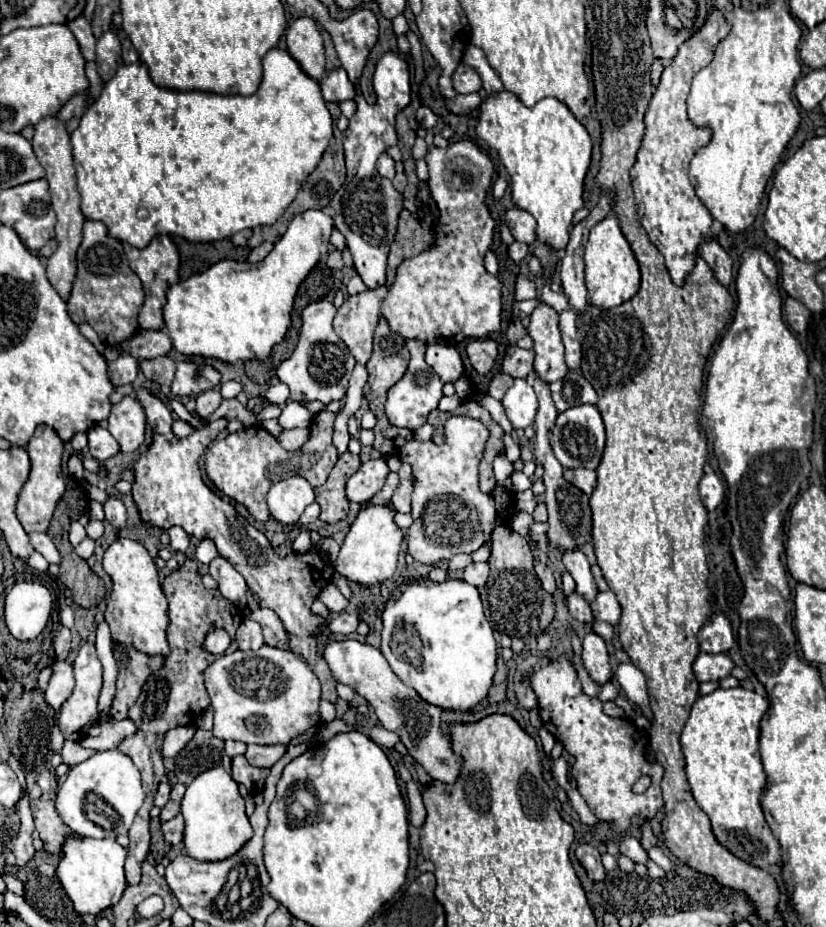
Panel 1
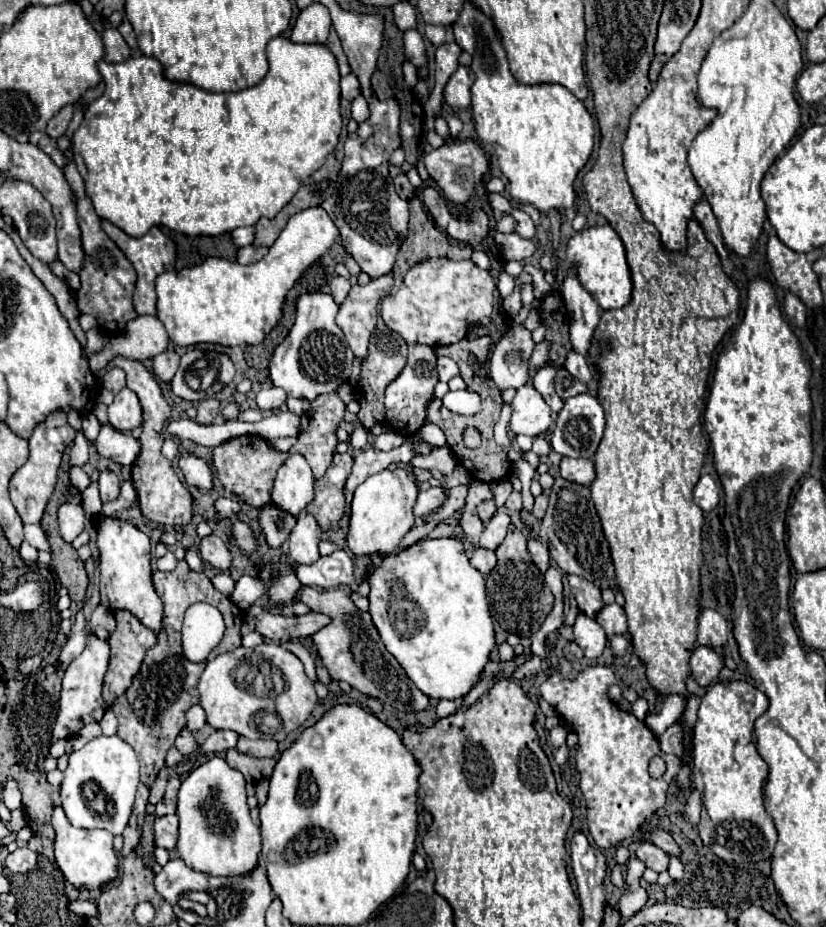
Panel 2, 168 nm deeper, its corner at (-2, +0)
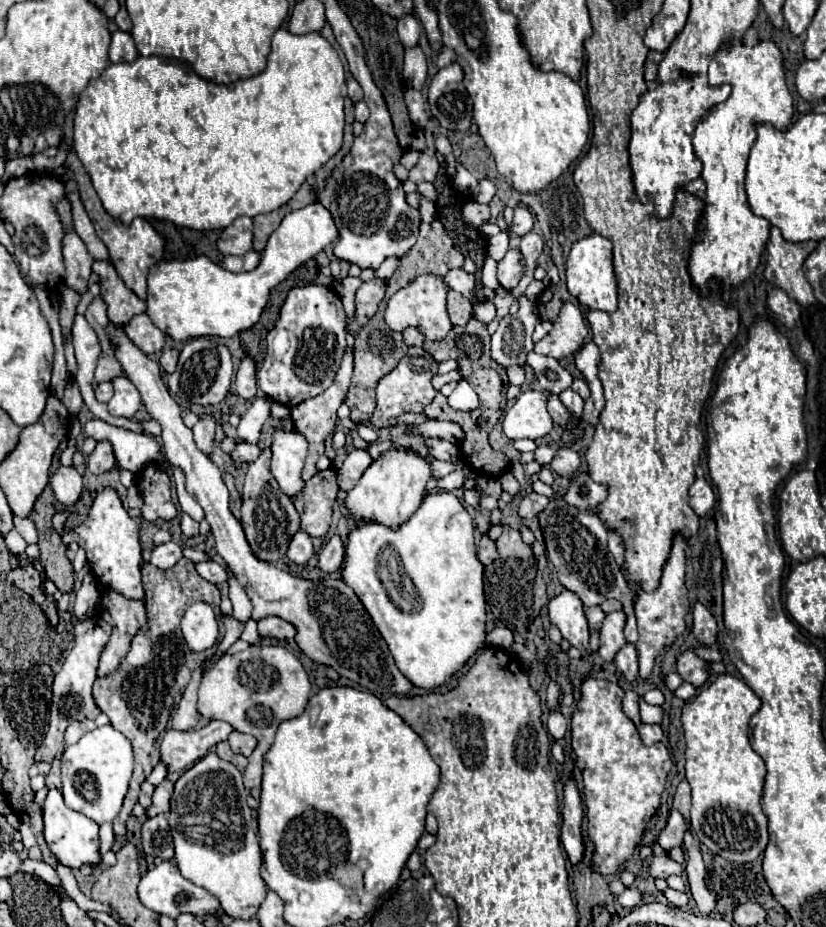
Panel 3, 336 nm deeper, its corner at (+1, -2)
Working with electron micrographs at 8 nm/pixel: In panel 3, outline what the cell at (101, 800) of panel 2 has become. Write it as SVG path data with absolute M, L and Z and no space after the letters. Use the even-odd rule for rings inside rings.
M112 725L98 727L86 733L78 743L66 747L62 755L62 795L64 803L88 819L102 823L112 823L120 809L128 791L128 783L132 777L134 757L130 741L118 733Z

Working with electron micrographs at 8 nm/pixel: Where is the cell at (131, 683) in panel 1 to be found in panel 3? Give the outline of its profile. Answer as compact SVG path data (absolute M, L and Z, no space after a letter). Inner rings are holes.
M104 593L100 611L102 619L112 625L112 635L106 649L102 651L98 669L98 677L104 679L118 669L118 665L130 651L132 637L140 627L146 625L146 611L142 601L130 601L126 597L118 597L118 593Z

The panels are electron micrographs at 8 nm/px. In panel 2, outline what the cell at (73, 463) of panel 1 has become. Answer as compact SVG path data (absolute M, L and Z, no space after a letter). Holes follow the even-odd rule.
M77 431L77 437L71 447L71 465L85 465L89 461L89 443L83 431Z

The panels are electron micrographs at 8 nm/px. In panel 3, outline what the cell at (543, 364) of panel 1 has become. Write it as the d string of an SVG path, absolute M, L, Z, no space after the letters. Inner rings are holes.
M550 395L550 397L548 397L548 413L552 415L554 423L558 423L560 427L568 427L568 423L570 423L570 415L568 415L566 407L560 403L558 395Z

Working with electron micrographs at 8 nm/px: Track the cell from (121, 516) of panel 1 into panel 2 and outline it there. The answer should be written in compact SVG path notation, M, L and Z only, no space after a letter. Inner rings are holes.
M103 469L99 473L99 491L101 491L101 501L111 501L119 495L119 475L109 471L109 469Z

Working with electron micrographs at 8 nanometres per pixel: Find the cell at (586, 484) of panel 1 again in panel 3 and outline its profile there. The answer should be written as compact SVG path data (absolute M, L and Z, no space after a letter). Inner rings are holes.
M562 447L562 449L556 451L556 455L554 455L552 463L550 463L550 469L554 473L558 473L560 477L568 477L570 479L570 477L574 477L578 473L580 463L582 461L580 461L578 451L574 451L570 447Z

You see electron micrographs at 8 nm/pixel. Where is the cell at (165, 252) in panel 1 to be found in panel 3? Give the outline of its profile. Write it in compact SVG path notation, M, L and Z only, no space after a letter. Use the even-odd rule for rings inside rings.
M70 153L68 159L66 159L66 163L68 163L68 165L74 169L74 173L76 173L76 181L78 181L78 189L80 189L80 197L82 197L82 203L84 203L84 207L86 207L86 213L88 213L88 217L92 219L98 237L100 237L100 239L104 241L104 245L108 247L110 259L114 261L114 265L116 265L116 269L118 269L118 275L122 277L122 281L126 283L126 287L128 287L130 291L134 291L140 299L146 299L148 269L150 269L152 265L156 265L158 261L162 261L162 257L164 257L164 239L152 229L152 225L150 225L146 219L134 219L134 221L130 223L130 227L122 225L120 221L114 221L114 219L104 211L104 207L102 207L102 203L100 203L100 199L98 199L98 195L96 195L96 191L94 191L90 179L88 179L88 173L86 173L84 167L80 165L78 157L76 157L74 153Z

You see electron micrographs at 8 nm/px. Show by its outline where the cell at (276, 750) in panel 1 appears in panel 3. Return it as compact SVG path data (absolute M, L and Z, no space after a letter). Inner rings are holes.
M238 731L230 733L228 743L230 743L234 753L242 753L244 757L250 757L252 751L256 749L256 745L258 745L258 741L252 735L244 735L244 733L238 733Z

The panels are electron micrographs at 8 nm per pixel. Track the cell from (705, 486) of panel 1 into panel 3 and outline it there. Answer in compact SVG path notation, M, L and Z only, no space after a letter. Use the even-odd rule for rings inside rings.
M696 479L690 487L690 507L700 517L704 517L714 505L716 505L716 497L710 483L706 479Z

